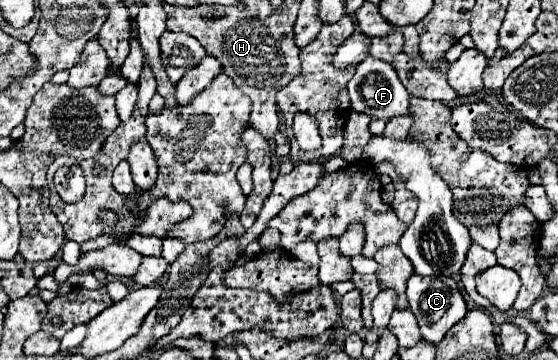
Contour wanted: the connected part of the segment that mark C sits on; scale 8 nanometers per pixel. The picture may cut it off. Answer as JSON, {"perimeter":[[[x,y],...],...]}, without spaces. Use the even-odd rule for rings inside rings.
{"perimeter":[[[412,274],[408,280],[406,296],[410,302],[410,310],[414,312],[414,316],[418,320],[422,340],[430,342],[430,344],[438,344],[446,336],[446,332],[456,322],[460,322],[468,312],[466,302],[458,290],[458,284],[452,276],[428,276],[428,278],[424,278],[424,276]]]}

